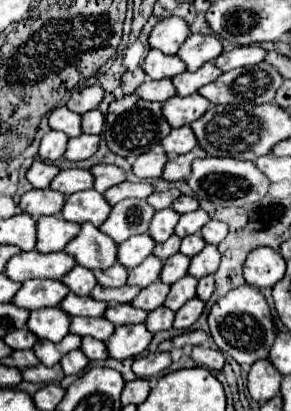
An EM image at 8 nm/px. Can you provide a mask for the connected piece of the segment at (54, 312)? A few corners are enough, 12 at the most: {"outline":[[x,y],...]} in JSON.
{"outline":[[36,309],[26,327],[58,343],[70,327],[62,309]]}

